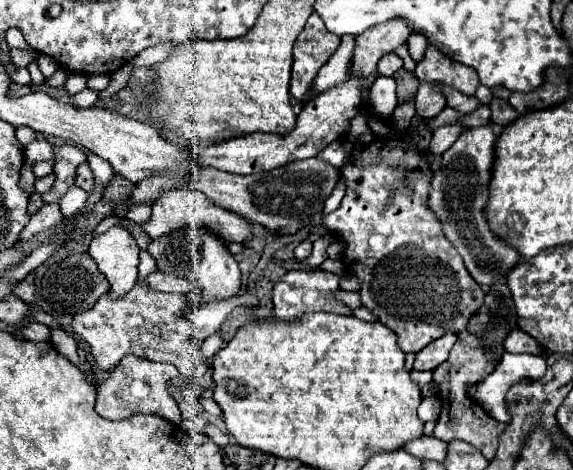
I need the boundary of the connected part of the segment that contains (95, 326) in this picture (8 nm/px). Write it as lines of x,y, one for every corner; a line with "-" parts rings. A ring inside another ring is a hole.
141,250
141,254
139,254
139,278
137,278
135,286
121,298
113,298
109,292
103,294
91,310
85,310
73,318
71,328
89,346
99,370
109,372
117,366
119,360
123,360
127,354
133,354
133,356
143,358
143,360
171,362
179,370
181,380
191,384
197,378
203,378
207,374
207,368
209,368
209,362
201,356
203,340
207,336
211,336
213,332
217,332
221,328
221,324
225,322
227,314
235,306
241,306
241,304
237,298
229,298
229,300
219,300
219,302
207,302
207,306
193,312
193,310
189,310
189,296
187,294
165,294
165,292
151,290
147,286
147,276
153,272
159,272
159,268
155,266
155,258
151,258
151,254
147,250

